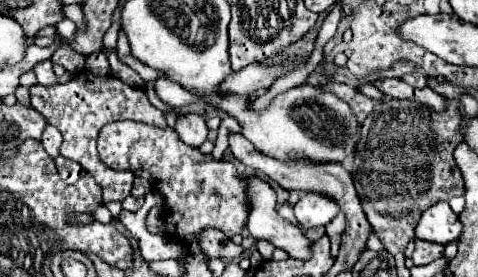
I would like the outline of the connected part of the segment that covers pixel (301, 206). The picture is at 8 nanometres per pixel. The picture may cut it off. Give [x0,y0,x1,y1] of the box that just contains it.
[295,194,339,228]

